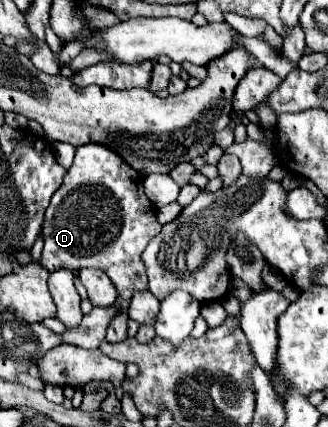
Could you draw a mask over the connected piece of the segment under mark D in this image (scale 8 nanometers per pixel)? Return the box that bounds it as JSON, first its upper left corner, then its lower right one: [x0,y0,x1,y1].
[40,143,162,299]

